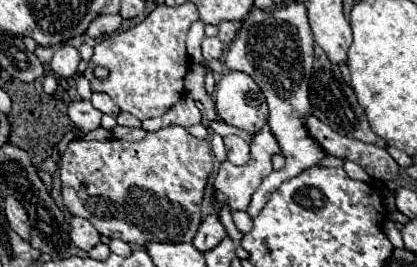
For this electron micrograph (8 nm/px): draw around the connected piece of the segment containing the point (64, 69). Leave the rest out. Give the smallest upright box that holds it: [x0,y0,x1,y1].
[50,45,80,77]

